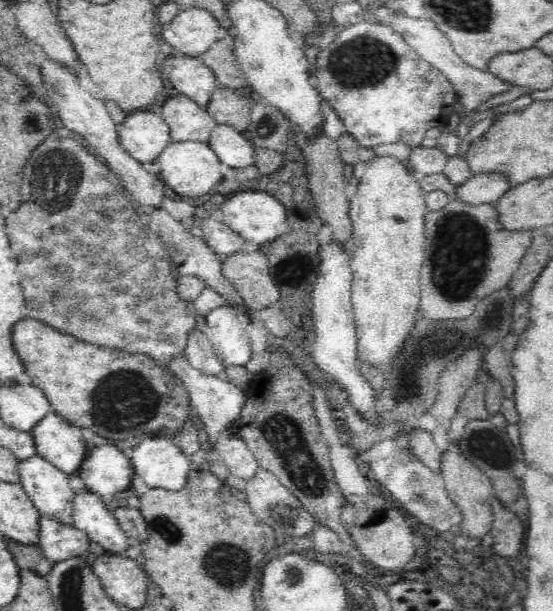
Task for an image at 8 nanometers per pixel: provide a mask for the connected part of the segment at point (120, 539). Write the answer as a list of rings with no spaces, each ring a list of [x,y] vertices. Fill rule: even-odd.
[[[85,488],[76,493],[74,499],[73,525],[83,531],[106,553],[118,554],[129,549],[133,540],[119,526],[106,506],[107,501],[89,493]]]

